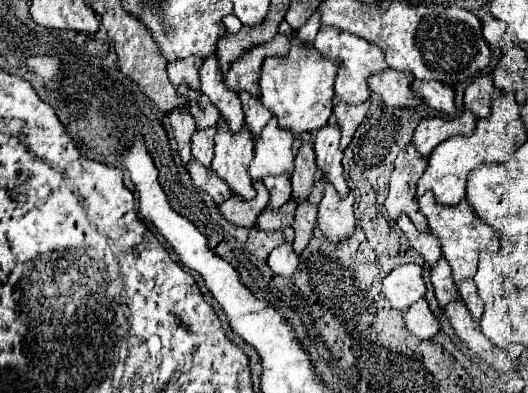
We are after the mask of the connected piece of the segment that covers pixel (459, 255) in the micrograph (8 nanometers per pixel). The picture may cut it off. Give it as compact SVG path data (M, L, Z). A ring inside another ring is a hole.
M427 191L423 197L419 197L419 209L421 213L427 217L429 221L429 229L439 237L441 241L441 249L443 249L443 257L449 261L451 269L453 269L453 279L455 279L455 285L457 285L457 291L459 291L459 297L465 301L465 305L469 307L473 319L481 319L483 317L483 301L477 293L477 285L473 281L475 273L477 273L477 259L479 259L479 253L483 249L497 249L499 247L499 241L495 239L495 231L491 225L485 225L475 213L473 209L469 207L467 199L463 199L461 203L453 205L453 207L447 207L447 205L441 205L435 201L433 193Z

